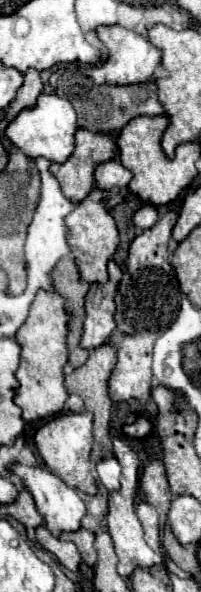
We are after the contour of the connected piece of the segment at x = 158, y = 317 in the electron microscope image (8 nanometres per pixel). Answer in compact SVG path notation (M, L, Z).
M168 211L160 221L138 235L128 251L126 273L120 281L116 295L116 329L110 337L110 343L118 349L118 363L108 381L110 397L114 401L138 399L150 417L158 415L158 407L152 401L152 345L170 327L174 313L180 309L180 285L176 273L168 261L168 241L172 237L172 227L176 225L178 215Z

